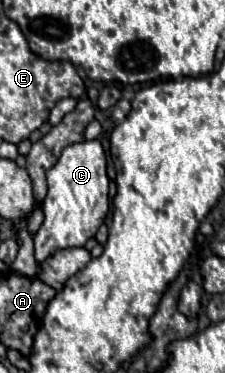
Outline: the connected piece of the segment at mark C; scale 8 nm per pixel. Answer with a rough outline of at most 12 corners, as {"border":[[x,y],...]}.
{"border":[[100,140],[48,170],[38,262],[84,246],[110,210]]}

